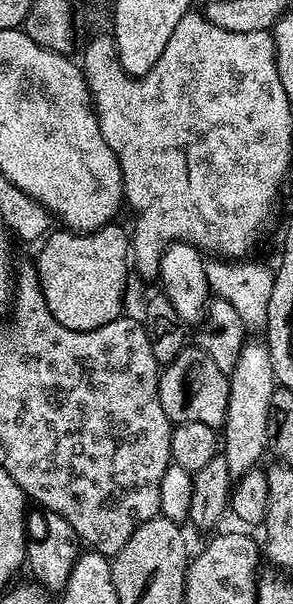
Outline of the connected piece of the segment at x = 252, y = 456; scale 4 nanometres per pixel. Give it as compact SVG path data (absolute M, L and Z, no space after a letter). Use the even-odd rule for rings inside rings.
M248 342L237 358L237 366L229 373L229 406L221 429L221 454L229 466L232 481L240 480L250 468L260 463L263 452L268 451L267 427L269 426L269 402L277 387L271 355L266 343Z

